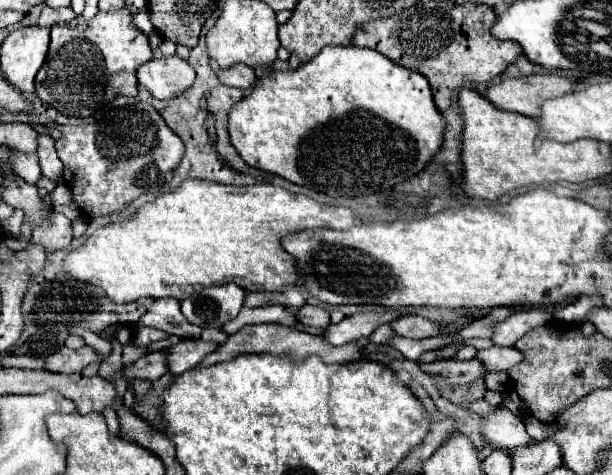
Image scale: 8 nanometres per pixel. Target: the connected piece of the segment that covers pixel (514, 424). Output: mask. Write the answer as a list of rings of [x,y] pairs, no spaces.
[[[503,406],[497,412],[483,418],[483,436],[493,446],[503,446],[503,448],[533,444],[533,438],[527,434],[523,420]]]

